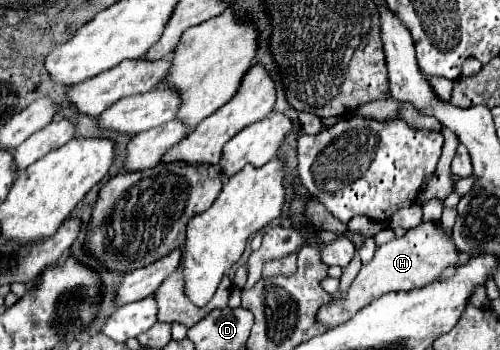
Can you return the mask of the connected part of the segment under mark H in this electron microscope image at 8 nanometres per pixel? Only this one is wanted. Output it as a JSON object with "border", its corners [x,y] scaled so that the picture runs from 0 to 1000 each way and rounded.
{"border":[[[844,634],[812,657],[808,674],[788,680],[776,697],[760,703],[748,737],[724,760],[704,817],[696,823],[692,846],[672,840],[668,857],[656,874],[648,874],[648,886],[636,886],[632,909],[648,931],[668,937],[684,920],[696,920],[716,886],[724,886],[728,874],[736,874],[772,834],[824,829],[836,817],[852,817],[852,806],[876,800],[892,766],[916,754],[916,737],[920,737],[920,714],[912,709],[904,669],[896,669],[880,634]]]}

